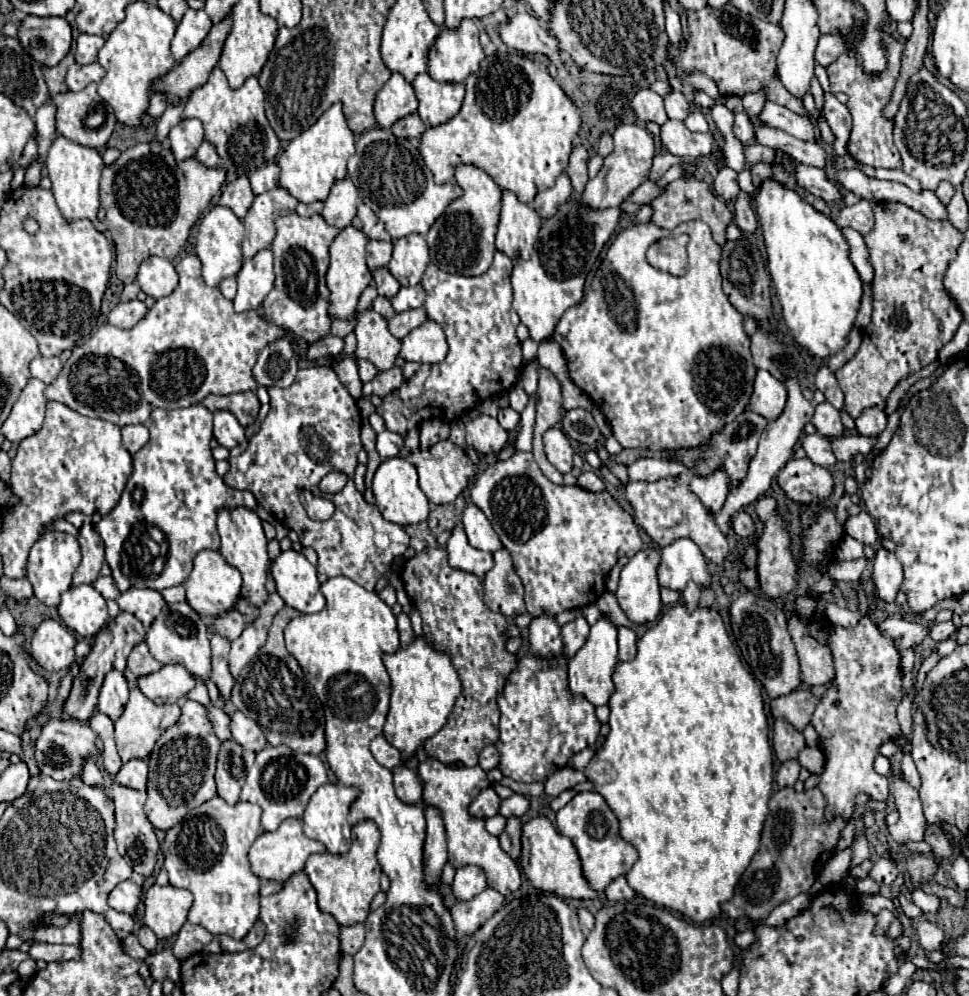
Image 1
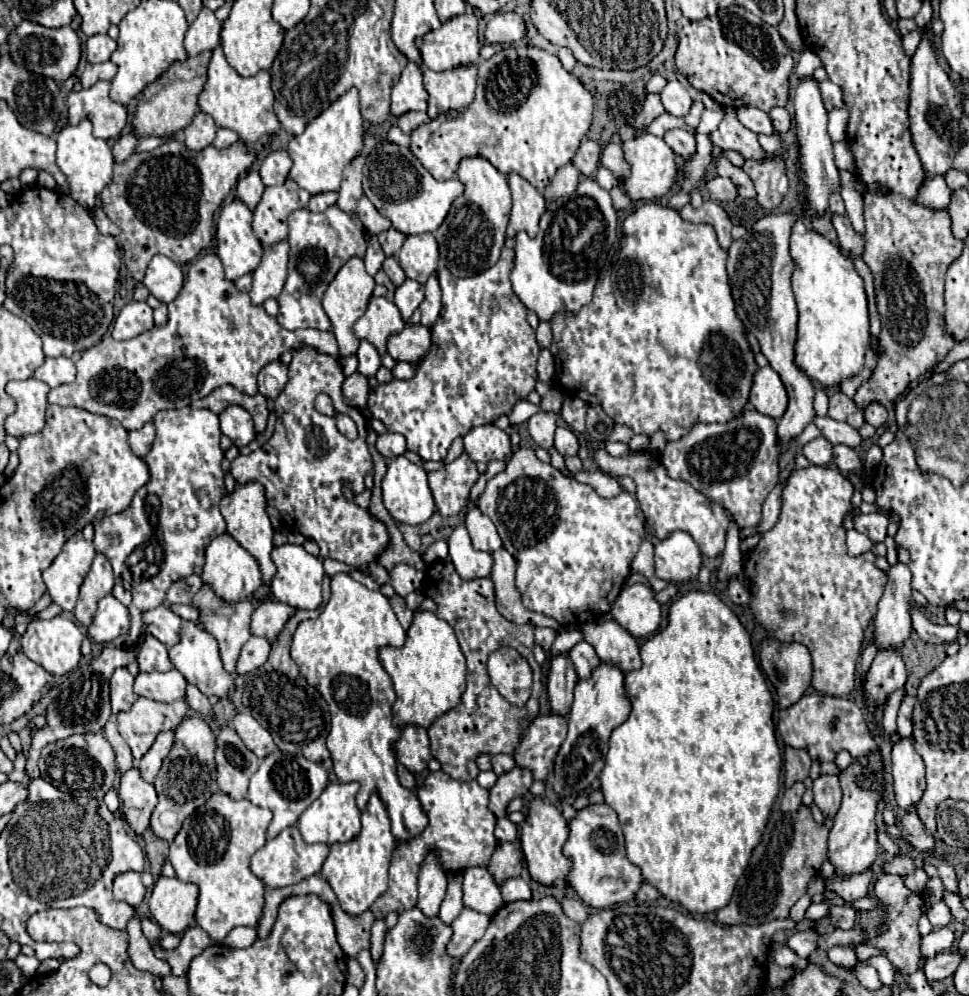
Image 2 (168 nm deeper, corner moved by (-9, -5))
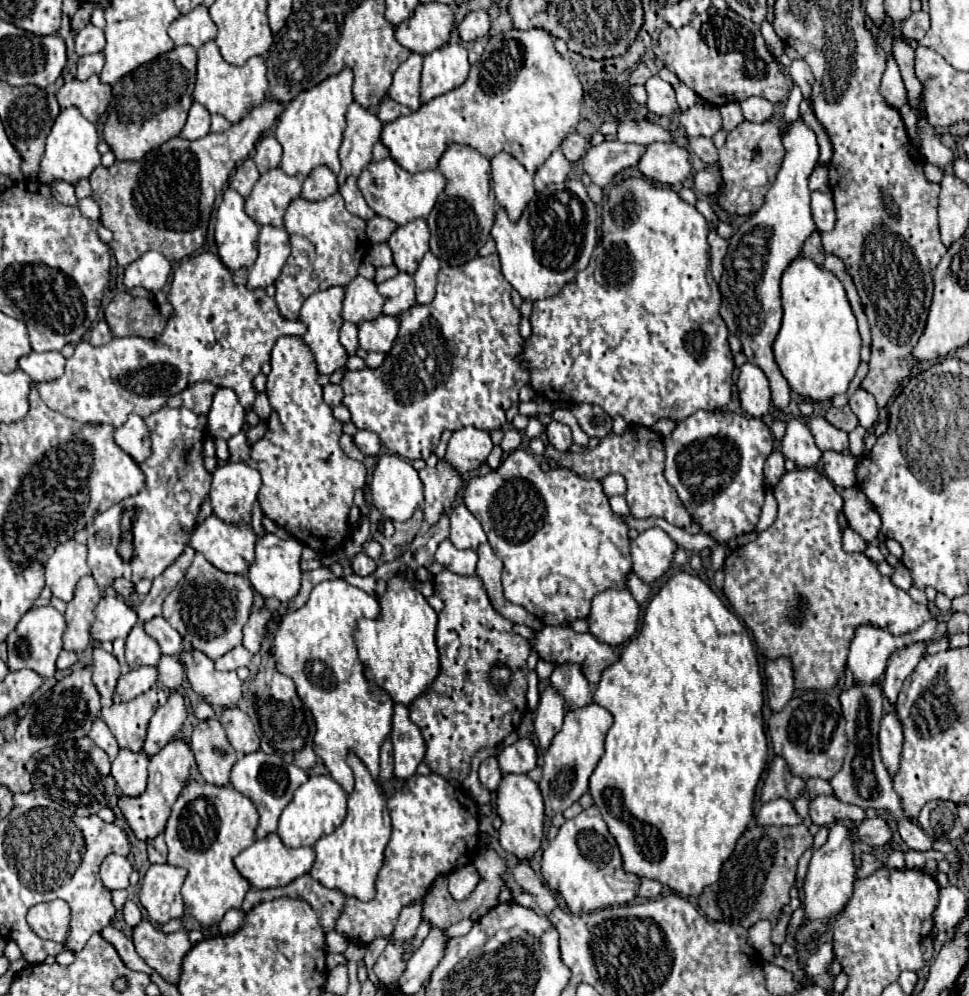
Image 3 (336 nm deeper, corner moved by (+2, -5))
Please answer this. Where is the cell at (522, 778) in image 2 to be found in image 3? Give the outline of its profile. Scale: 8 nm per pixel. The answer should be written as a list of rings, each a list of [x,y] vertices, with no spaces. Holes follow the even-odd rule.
[[[519,739],[517,743],[505,747],[497,759],[503,775],[527,775],[537,765],[537,751],[529,739]]]

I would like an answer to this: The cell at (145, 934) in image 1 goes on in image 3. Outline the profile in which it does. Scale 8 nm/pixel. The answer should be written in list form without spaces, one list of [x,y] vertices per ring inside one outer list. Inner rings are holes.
[[[127,901],[125,907],[123,907],[123,917],[125,917],[125,923],[129,927],[137,927],[141,921],[143,921],[143,913],[141,909],[133,903],[133,901]]]

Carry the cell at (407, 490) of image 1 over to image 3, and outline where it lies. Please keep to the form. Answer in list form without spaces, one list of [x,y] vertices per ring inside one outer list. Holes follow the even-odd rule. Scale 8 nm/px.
[[[385,453],[379,457],[369,487],[371,487],[375,509],[379,509],[387,519],[393,519],[393,521],[407,521],[415,513],[415,509],[423,503],[423,483],[417,471],[413,469],[413,465],[401,459],[399,455]]]

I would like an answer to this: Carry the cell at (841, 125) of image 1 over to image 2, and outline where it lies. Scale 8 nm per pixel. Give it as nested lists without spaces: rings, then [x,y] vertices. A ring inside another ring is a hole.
[[[826,79],[826,81],[818,81],[818,87],[820,87],[822,103],[826,109],[840,109],[842,107],[842,93],[840,93],[838,85],[834,85]]]

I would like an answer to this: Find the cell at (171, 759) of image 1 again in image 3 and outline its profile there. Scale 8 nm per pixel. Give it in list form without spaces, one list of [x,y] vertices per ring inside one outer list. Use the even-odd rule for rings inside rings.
[[[173,739],[169,741],[157,755],[153,755],[149,759],[149,783],[147,783],[147,791],[141,793],[137,799],[129,799],[129,797],[121,797],[119,799],[119,809],[123,811],[131,831],[135,833],[137,839],[141,841],[151,841],[157,835],[161,835],[165,831],[165,823],[169,817],[169,811],[173,807],[173,803],[179,799],[183,787],[191,781],[199,781],[201,773],[197,769],[193,751],[189,747],[187,741],[183,739]]]

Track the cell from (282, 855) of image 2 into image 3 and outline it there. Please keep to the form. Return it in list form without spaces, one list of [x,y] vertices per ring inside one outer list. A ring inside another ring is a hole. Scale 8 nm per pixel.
[[[269,833],[263,839],[257,839],[251,847],[243,849],[235,857],[235,867],[237,871],[255,887],[255,889],[269,889],[269,887],[281,887],[291,883],[293,879],[309,873],[309,867],[313,867],[315,851],[311,847],[285,847],[283,841],[279,839],[277,833]]]

